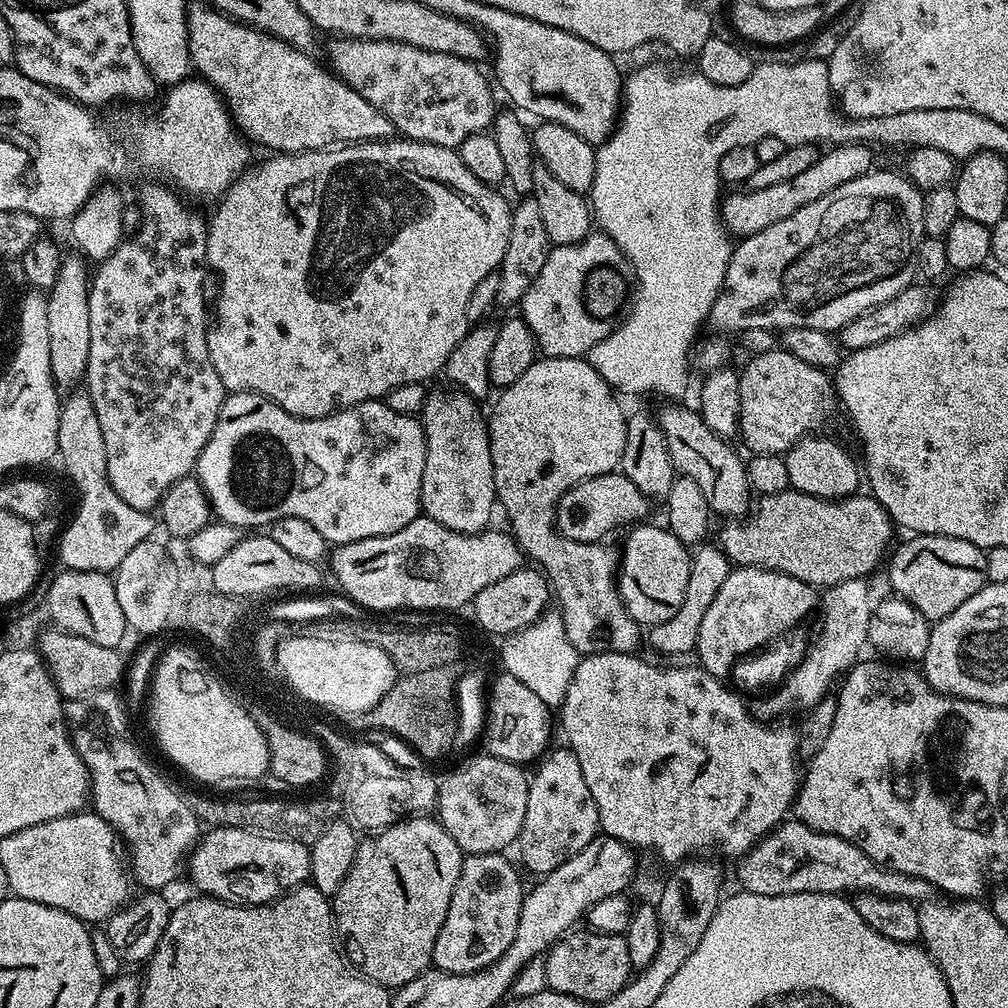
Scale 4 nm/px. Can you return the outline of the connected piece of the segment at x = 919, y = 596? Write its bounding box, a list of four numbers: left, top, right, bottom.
[888,535,985,622]

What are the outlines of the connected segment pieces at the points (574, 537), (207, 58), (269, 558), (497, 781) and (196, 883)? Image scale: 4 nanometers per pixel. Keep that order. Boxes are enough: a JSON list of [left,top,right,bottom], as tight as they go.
[[556,471,650,544],[187,3,397,154],[211,534,320,598],[435,754,529,856],[186,828,312,904]]

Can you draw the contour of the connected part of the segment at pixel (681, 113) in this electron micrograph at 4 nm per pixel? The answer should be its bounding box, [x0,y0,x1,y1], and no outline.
[587,60,849,398]

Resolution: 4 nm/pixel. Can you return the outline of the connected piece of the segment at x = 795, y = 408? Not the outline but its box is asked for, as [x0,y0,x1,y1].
[738,347,838,456]

